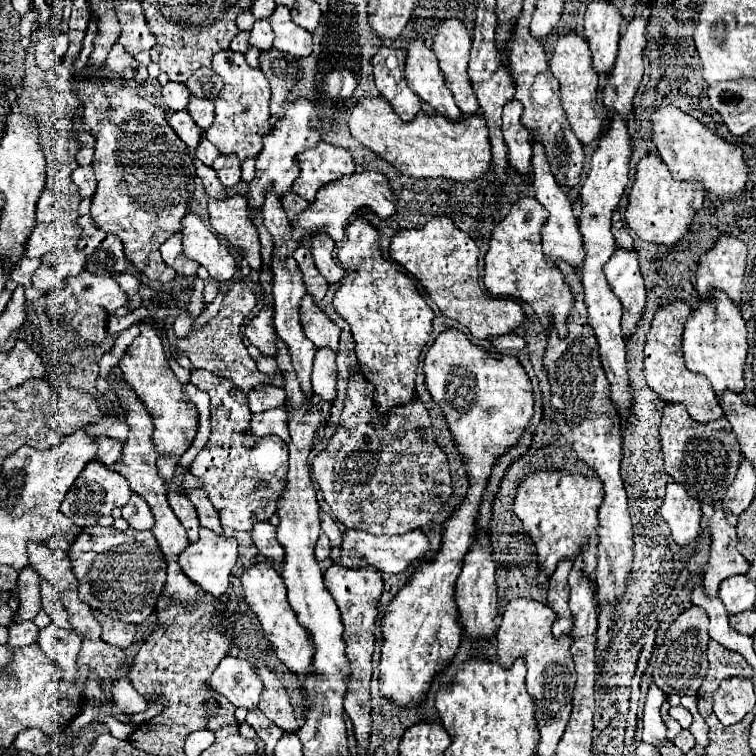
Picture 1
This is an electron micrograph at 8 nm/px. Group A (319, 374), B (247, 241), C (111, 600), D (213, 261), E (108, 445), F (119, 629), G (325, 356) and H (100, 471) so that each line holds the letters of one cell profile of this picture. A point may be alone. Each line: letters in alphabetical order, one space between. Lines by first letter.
A G
B
C
D
E
F
H

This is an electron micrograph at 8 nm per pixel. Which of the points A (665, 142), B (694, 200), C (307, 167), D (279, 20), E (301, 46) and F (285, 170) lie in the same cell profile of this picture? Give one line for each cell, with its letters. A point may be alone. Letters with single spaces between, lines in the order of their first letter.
A
B
C
D E
F

